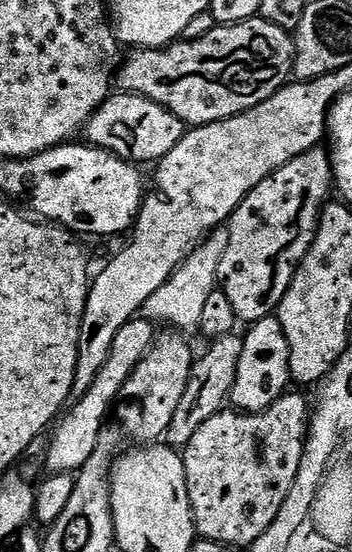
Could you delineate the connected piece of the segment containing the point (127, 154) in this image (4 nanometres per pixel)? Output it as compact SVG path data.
M118 92L106 99L105 104L91 116L84 131L85 141L101 150L120 156L125 162L156 164L186 135L188 127L168 108L156 104L143 94Z

